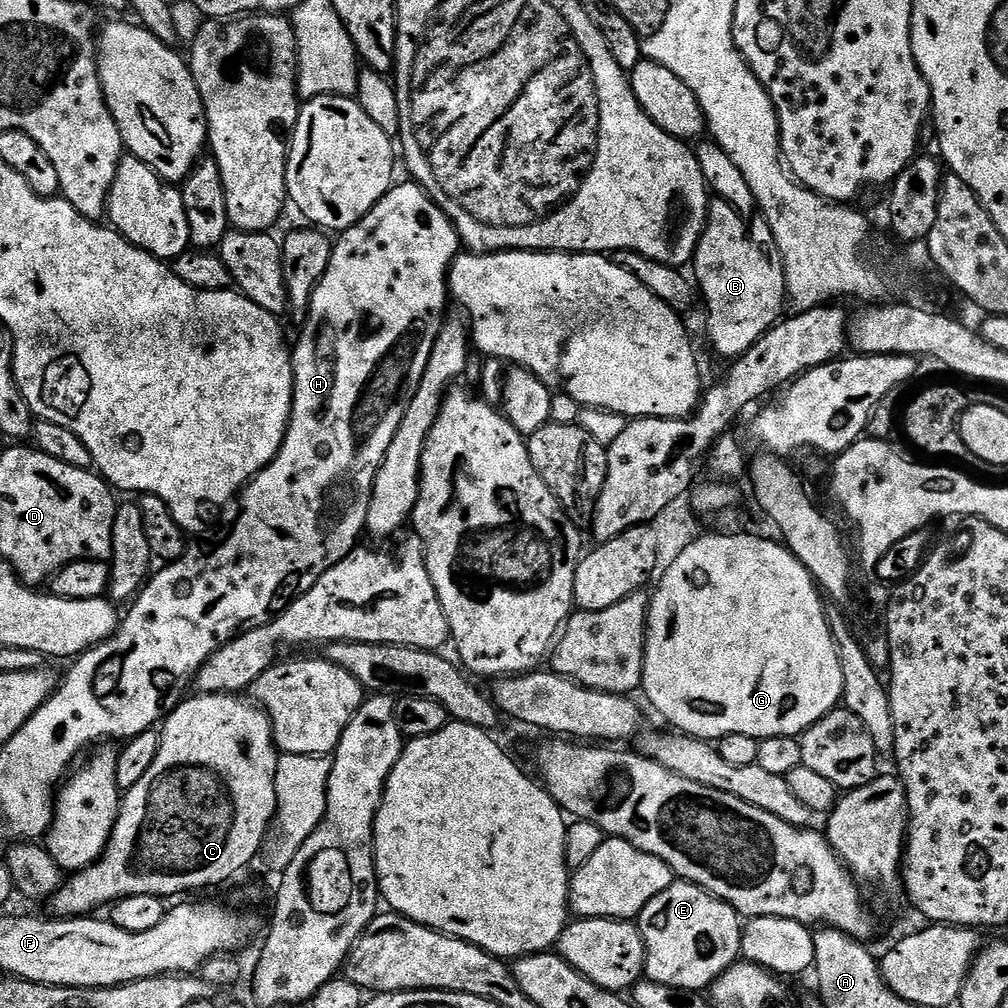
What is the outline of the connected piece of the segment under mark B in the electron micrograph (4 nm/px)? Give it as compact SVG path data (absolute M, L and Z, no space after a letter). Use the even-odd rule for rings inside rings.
M713 199L708 205L708 221L704 233L696 247L694 269L695 283L698 292L704 295L704 332L708 335L708 344L720 356L735 358L746 354L750 346L754 346L766 333L775 328L778 321L785 315L788 283L784 273L784 259L780 256L778 242L774 242L774 234L763 219L749 221L740 216L734 206L726 206L726 202Z

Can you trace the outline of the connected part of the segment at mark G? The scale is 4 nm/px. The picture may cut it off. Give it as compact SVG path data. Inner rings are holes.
M697 535L692 543L686 546L686 550L683 550L682 554L679 554L678 558L671 563L669 568L663 569L663 571L659 573L660 585L654 590L651 589L648 602L648 625L646 626L646 638L644 639L644 679L642 681L642 692L648 695L649 702L672 723L669 725L671 725L675 731L686 736L695 736L697 740L715 742L730 734L746 734L758 741L765 740L766 738L774 738L775 736L794 736L799 738L804 735L804 731L807 730L807 728L814 726L814 722L826 718L826 714L833 712L844 699L844 695L842 694L842 666L838 663L838 650L834 646L834 638L830 634L830 626L826 622L826 604L822 599L822 593L813 582L812 575L808 573L806 566L802 566L802 562L798 562L798 558L794 558L792 551L790 551L789 548L785 548L783 543L777 542L775 539L773 539L774 541L763 540L760 536L720 535L724 536Z

